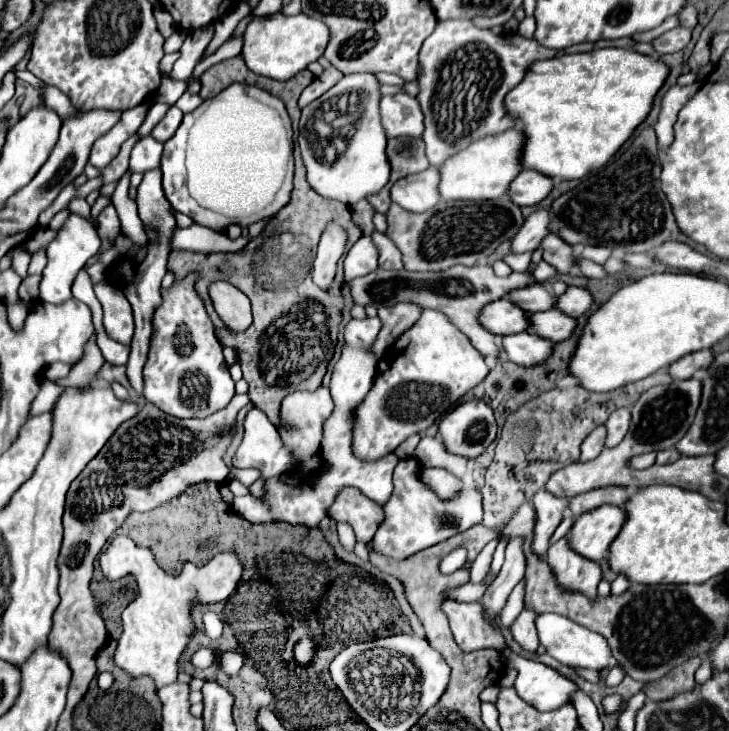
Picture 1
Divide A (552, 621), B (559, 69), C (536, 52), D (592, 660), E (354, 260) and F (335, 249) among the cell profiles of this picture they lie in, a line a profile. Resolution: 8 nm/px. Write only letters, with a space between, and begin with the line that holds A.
A D
B
C
E
F

